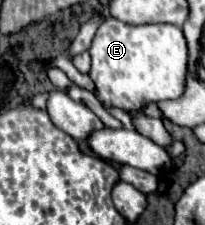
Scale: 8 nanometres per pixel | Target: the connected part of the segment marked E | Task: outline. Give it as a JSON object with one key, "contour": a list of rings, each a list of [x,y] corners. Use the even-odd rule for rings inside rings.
{"contour":[[[108,17],[96,31],[96,37],[90,47],[92,55],[92,69],[90,77],[96,85],[94,95],[96,99],[106,107],[118,107],[126,113],[140,113],[148,103],[160,103],[160,101],[172,101],[180,99],[186,89],[186,73],[188,73],[188,47],[186,39],[180,27],[170,23],[158,23],[158,25],[130,25],[122,23],[114,17]]]}

